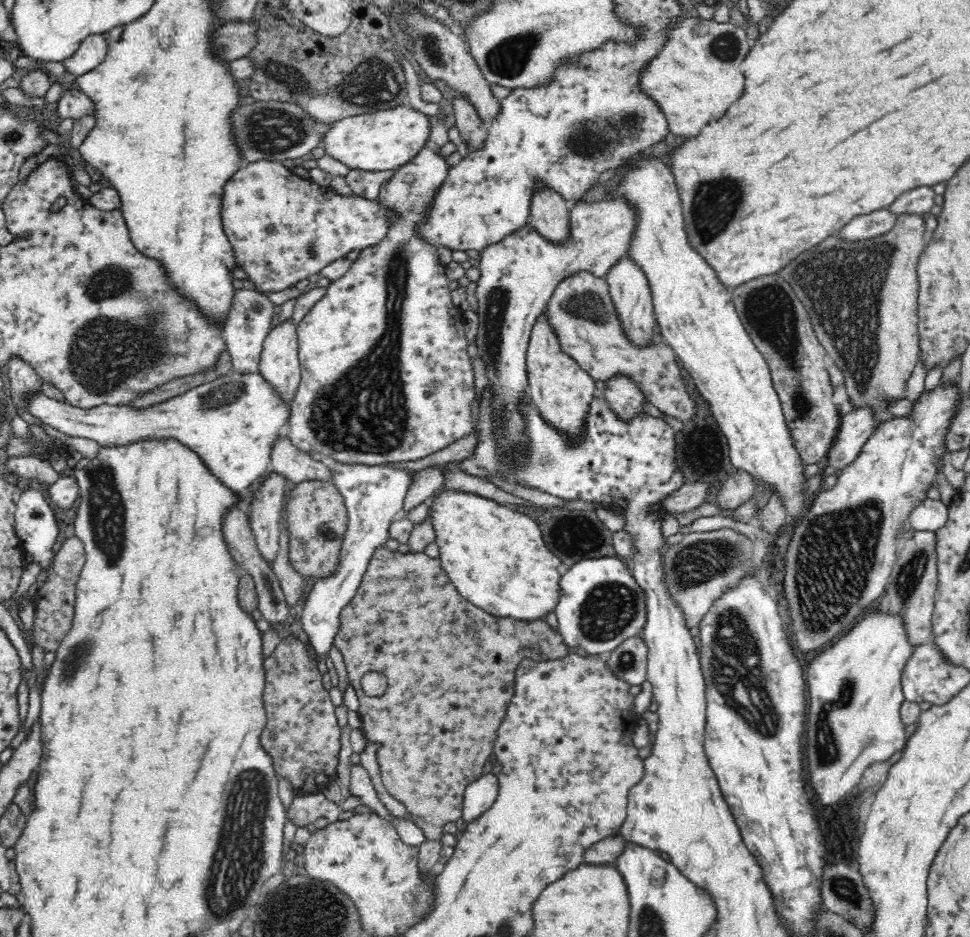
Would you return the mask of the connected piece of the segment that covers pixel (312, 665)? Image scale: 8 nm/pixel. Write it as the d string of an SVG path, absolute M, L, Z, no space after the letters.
M295 637L282 639L264 661L262 698L266 726L260 735L261 746L273 760L278 778L290 780L299 794L320 793L337 774L340 752L340 727L334 715L335 706L322 685L317 660Z

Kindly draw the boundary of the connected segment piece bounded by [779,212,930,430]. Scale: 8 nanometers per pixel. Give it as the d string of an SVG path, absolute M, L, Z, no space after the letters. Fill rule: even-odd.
M902 212L898 214L896 222L890 230L882 236L866 239L863 241L846 242L840 238L837 238L837 234L826 238L824 242L820 242L818 246L805 250L802 254L799 254L794 260L790 261L782 270L779 270L780 276L790 283L790 287L794 288L795 294L798 294L798 299L802 298L804 307L810 314L809 318L815 335L821 342L821 346L825 349L830 361L836 363L838 368L843 372L845 377L845 391L848 395L848 400L852 404L854 409L868 408L872 411L873 420L875 423L875 430L878 430L879 426L882 426L884 422L892 420L894 416L888 411L888 406L897 400L906 398L906 384L912 372L914 372L914 366L919 362L919 344L918 344L918 296L920 283L917 277L917 264L922 254L922 250L926 248L930 237L928 231L926 231L925 220L922 214L916 214L915 212Z

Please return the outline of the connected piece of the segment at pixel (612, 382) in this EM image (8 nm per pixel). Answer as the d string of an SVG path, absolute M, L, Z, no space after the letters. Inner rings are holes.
M621 372L612 374L606 380L606 386L599 395L606 401L610 410L625 422L630 422L636 415L645 413L643 405L649 402L639 384Z

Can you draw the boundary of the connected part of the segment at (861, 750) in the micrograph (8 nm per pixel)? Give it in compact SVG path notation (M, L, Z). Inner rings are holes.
M882 607L860 620L844 638L826 648L816 656L806 674L808 674L808 694L810 694L810 718L806 728L806 764L808 781L816 795L816 802L823 806L840 803L846 794L855 788L863 775L874 762L888 760L898 750L906 746L905 724L900 716L900 706L904 702L904 693L900 676L906 660L912 654L912 645L902 625L902 617L888 615Z

